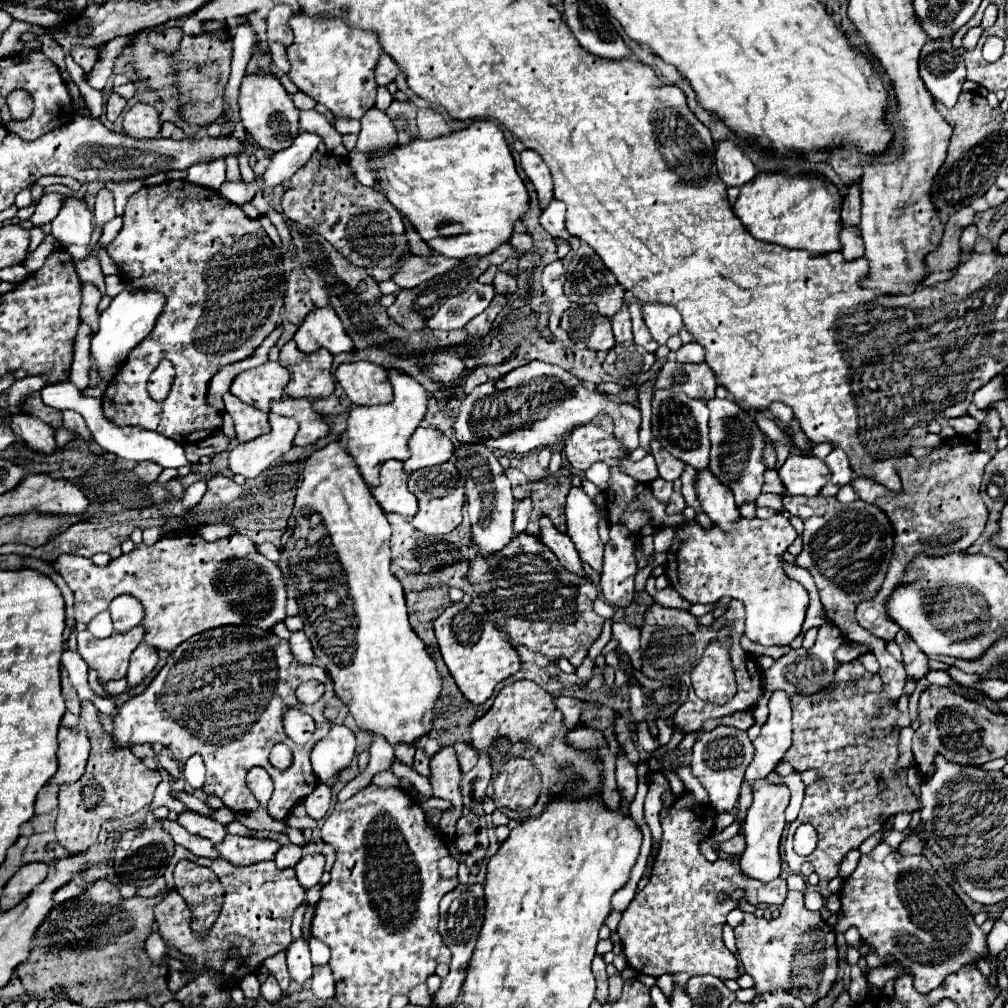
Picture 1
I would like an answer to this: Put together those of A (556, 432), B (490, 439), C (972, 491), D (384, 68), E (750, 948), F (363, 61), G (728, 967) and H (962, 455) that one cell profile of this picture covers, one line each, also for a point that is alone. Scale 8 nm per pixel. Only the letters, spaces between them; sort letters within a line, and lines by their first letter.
A B
C H
D
E
F
G

